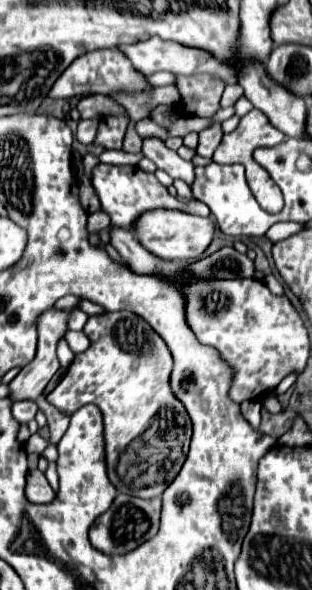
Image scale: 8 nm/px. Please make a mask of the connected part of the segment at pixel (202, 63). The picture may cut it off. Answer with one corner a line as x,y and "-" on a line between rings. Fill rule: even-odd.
151,37
147,41
139,41
139,43
133,43
133,45
119,45
119,49
133,63
133,67
143,75
151,75
151,73
157,73
157,71
169,71
169,73
175,73
175,75
209,73
209,75
217,75
217,77
225,79
229,85
237,83
237,77
235,77
233,69
225,63
219,63
211,53
205,53
205,51
199,51
199,49
189,49
185,45
163,41
159,37

